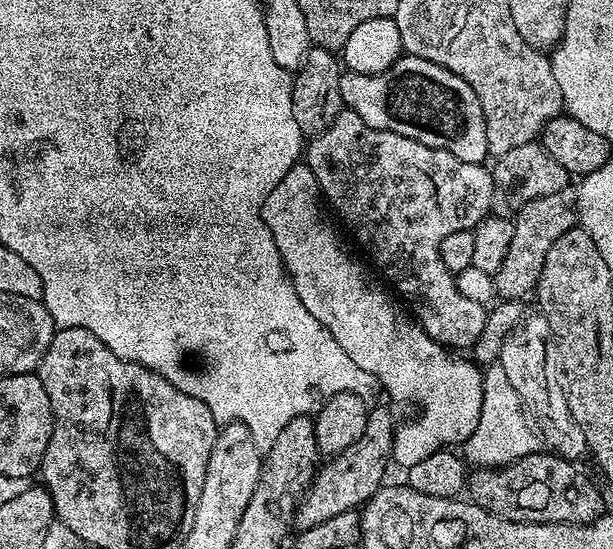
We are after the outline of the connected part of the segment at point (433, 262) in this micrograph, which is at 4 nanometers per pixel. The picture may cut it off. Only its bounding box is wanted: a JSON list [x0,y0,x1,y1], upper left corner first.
[304,110,494,350]

